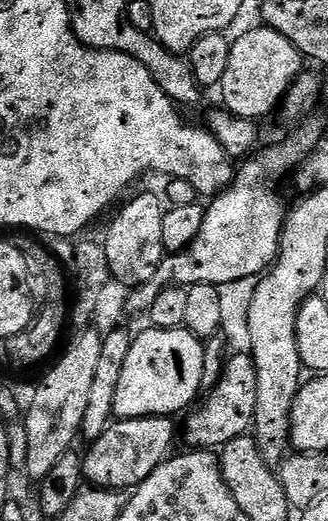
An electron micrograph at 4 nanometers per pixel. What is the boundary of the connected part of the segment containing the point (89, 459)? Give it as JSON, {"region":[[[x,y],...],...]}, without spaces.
{"region":[[[171,417],[126,418],[115,421],[99,438],[93,439],[90,450],[83,455],[83,472],[85,481],[97,489],[113,489],[119,491],[132,490],[145,482],[153,474],[154,469],[169,457],[174,442],[175,422]]]}

